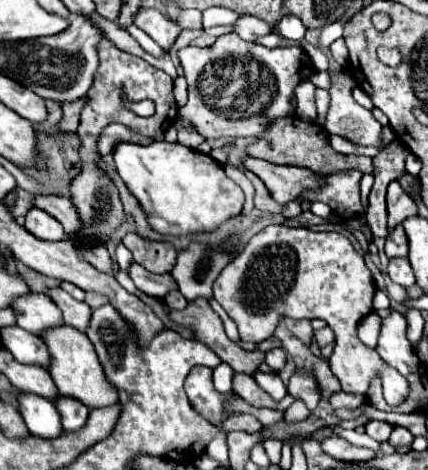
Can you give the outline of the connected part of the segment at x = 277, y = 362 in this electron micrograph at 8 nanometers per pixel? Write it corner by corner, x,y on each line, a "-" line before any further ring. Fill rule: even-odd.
274,348
274,350
266,352
266,364
272,370
282,370
286,366
286,352
284,352
284,348

